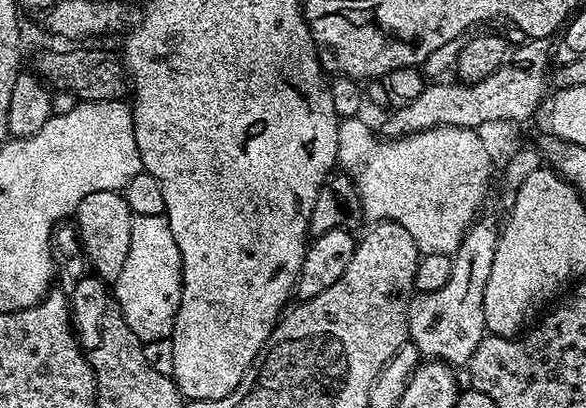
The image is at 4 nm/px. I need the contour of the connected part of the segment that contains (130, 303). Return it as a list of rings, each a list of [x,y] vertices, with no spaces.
[[[134,216],[132,239],[128,241],[128,259],[120,269],[120,278],[112,281],[112,298],[120,302],[124,322],[132,326],[132,334],[144,342],[169,341],[174,332],[174,319],[182,301],[182,259],[180,246],[172,238],[168,218],[161,216]]]

